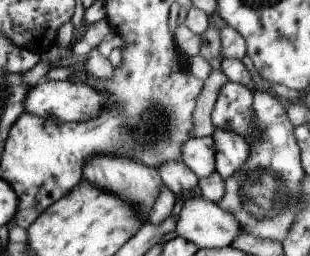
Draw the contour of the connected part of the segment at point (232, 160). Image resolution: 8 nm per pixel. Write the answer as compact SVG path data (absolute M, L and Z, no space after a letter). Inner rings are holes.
M214 128L211 137L214 139L214 150L216 150L215 172L226 180L234 172L237 173L250 156L249 144L240 134L220 128Z

